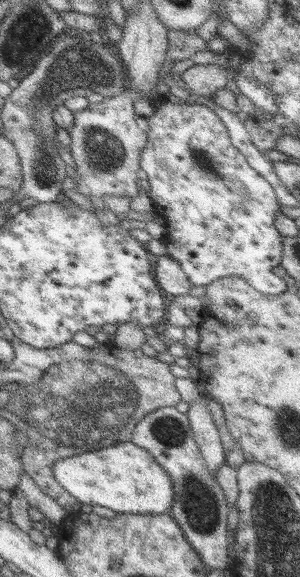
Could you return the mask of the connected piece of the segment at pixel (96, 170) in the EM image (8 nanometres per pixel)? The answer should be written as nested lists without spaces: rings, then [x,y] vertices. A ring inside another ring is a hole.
[[[155,87],[149,91],[134,93],[126,89],[124,93],[103,98],[97,104],[88,104],[85,109],[74,112],[73,126],[65,130],[70,137],[69,153],[75,168],[71,173],[71,183],[86,199],[114,195],[133,199],[138,194],[136,177],[139,171],[139,154],[146,145],[146,133],[135,124],[137,115],[132,106],[133,98],[150,100],[159,94]]]

